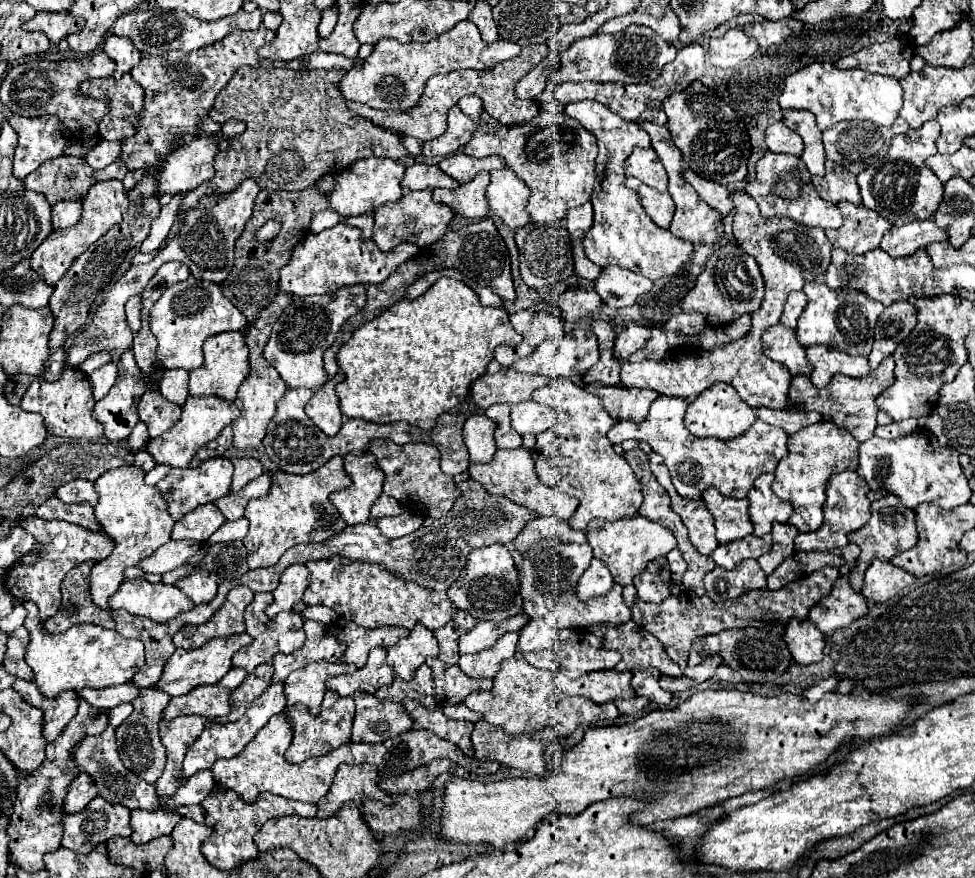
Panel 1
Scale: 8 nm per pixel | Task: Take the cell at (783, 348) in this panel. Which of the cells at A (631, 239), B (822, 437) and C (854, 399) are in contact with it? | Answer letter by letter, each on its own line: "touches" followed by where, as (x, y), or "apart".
A: apart
B: apart
C: touches (800, 375)

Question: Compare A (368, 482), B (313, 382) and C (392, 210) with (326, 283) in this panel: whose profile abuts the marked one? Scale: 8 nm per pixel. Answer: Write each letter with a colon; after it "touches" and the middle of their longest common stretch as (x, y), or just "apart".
A: apart
B: touches (332, 291)
C: touches (395, 246)

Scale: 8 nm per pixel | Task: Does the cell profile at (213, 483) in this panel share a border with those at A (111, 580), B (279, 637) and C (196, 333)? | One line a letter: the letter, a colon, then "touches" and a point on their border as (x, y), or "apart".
A: touches (165, 503)
B: apart
C: apart

